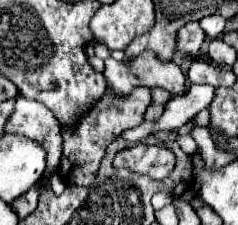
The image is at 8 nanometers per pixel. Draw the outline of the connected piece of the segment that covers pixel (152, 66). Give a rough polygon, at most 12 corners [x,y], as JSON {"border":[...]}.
{"border":[[144,52],[130,64],[108,58],[106,82],[126,96],[160,86],[178,96],[186,76],[174,62]]}

